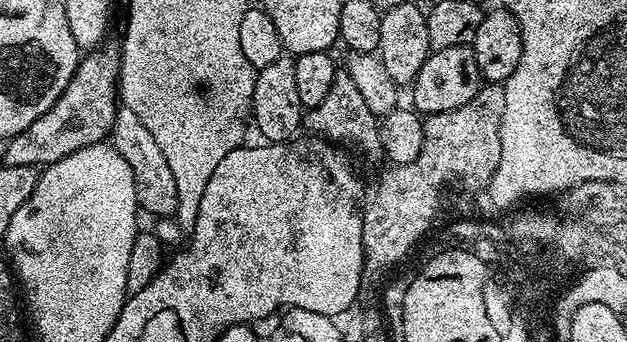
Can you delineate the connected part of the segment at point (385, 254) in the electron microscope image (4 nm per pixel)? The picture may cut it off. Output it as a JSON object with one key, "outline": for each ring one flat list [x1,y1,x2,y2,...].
{"outline":[[502,83,483,84,476,99,468,99,464,107,456,107,443,113,431,113,423,120,424,147,420,155,407,165,391,164,390,170,379,181,374,198,365,202,362,215,362,252,367,274,388,272,417,247,421,237,423,240,429,234,435,224,434,216,442,205,442,188,449,181,459,181,464,188,478,191,485,190,489,185,496,167,500,167,500,127,504,119,505,90,506,86]]}

